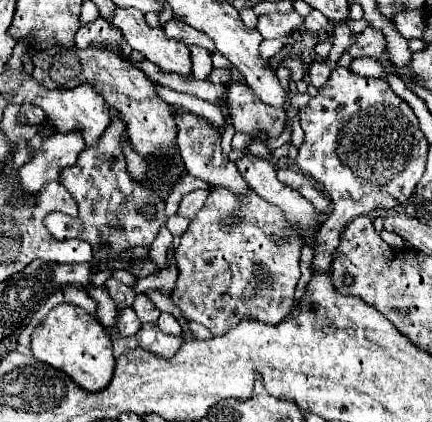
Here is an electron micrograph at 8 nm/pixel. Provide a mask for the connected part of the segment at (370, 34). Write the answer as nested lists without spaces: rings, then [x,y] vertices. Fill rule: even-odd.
[[[366,28],[364,32],[356,34],[356,42],[348,48],[348,52],[354,56],[354,58],[362,58],[362,56],[374,56],[382,62],[384,70],[388,74],[400,74],[388,60],[386,56],[386,42],[384,42],[384,36],[382,32],[378,30],[372,30],[372,28]]]

